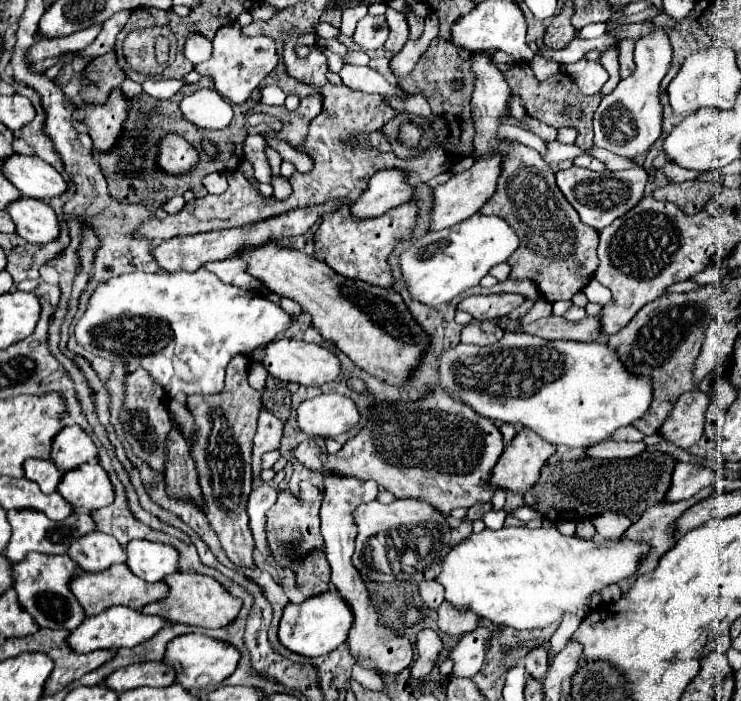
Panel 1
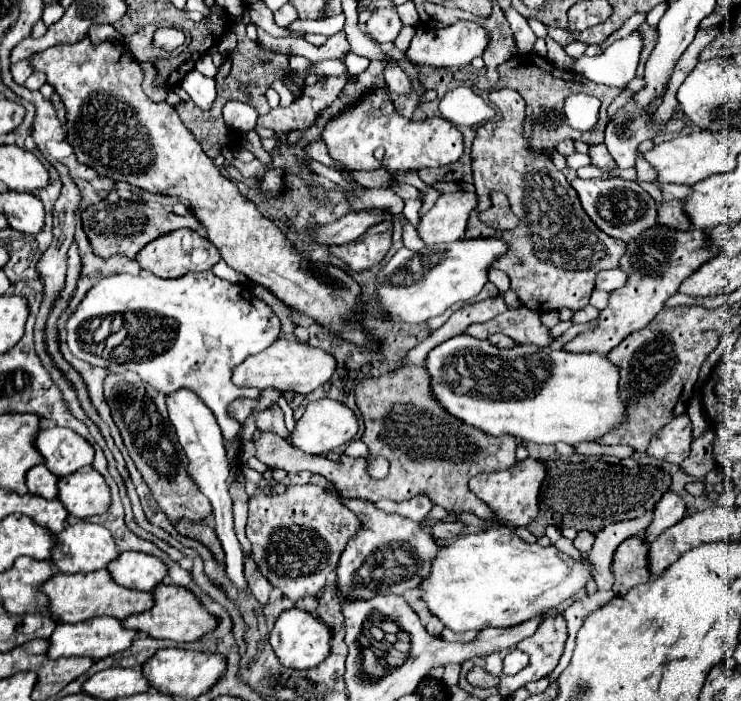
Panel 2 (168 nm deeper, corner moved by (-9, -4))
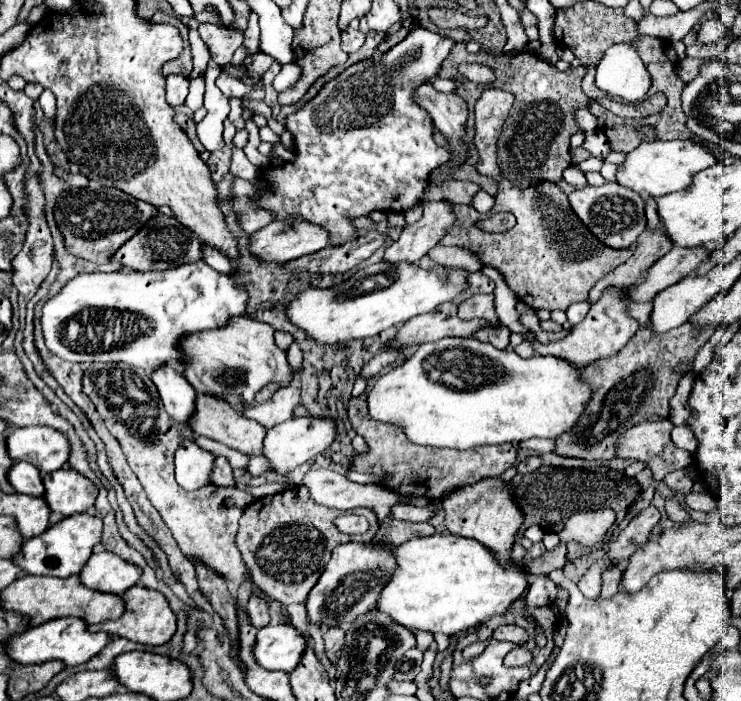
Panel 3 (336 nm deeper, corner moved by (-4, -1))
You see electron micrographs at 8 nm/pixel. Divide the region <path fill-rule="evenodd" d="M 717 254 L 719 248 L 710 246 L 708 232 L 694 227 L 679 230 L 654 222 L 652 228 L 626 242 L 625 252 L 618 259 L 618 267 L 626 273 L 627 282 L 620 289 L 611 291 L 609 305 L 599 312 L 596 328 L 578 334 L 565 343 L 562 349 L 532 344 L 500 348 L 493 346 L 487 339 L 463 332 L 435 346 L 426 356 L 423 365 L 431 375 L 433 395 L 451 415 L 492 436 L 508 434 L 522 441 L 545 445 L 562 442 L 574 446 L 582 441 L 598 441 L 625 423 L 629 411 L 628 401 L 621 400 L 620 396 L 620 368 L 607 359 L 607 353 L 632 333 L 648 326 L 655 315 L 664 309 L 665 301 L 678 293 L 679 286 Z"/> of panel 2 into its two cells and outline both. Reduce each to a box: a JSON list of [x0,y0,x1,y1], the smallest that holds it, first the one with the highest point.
[[562,222,719,355],[423,334,629,446]]

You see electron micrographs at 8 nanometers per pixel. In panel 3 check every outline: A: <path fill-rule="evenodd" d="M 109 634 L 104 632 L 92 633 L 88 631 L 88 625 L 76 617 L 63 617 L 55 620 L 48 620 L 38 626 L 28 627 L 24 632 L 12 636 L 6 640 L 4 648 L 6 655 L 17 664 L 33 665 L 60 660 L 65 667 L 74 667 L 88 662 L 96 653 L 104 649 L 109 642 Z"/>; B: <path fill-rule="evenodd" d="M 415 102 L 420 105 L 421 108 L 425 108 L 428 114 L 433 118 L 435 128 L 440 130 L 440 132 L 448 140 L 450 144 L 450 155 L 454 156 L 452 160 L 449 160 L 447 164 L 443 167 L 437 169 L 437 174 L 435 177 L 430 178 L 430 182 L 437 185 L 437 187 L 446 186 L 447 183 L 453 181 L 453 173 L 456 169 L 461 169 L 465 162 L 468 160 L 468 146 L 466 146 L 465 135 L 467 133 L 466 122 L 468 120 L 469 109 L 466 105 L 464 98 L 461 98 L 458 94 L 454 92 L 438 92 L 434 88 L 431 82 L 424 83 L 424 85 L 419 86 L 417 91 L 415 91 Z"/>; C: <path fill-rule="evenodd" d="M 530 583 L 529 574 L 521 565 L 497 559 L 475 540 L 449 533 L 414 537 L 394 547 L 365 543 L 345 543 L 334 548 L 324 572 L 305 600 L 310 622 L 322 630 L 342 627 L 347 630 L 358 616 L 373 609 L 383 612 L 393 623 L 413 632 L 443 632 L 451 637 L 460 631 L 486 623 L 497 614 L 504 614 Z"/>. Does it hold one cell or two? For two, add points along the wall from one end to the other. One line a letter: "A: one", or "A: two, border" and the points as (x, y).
A: one
B: one
C: two, border (390, 548), (394, 567), (387, 581), (380, 589), (374, 604), (375, 608)

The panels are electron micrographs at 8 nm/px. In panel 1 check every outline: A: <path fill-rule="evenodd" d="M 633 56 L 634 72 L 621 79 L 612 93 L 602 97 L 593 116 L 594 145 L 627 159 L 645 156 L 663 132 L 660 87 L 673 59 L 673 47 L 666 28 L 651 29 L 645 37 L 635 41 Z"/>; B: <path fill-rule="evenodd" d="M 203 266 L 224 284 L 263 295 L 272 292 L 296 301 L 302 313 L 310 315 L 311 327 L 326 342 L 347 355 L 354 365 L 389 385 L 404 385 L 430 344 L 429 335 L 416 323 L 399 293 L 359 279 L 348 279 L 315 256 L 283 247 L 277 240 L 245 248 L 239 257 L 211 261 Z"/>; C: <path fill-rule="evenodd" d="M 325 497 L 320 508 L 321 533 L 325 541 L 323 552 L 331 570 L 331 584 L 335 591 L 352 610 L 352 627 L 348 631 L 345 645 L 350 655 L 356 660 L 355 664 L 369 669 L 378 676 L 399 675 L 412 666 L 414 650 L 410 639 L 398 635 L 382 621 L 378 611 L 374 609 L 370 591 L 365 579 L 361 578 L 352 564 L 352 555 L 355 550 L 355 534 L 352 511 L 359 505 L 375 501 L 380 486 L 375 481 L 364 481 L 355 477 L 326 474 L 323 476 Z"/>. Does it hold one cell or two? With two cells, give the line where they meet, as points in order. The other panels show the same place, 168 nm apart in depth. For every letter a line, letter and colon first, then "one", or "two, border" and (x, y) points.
A: one
B: two, border (239, 257), (246, 263), (245, 270), (268, 291)
C: one

